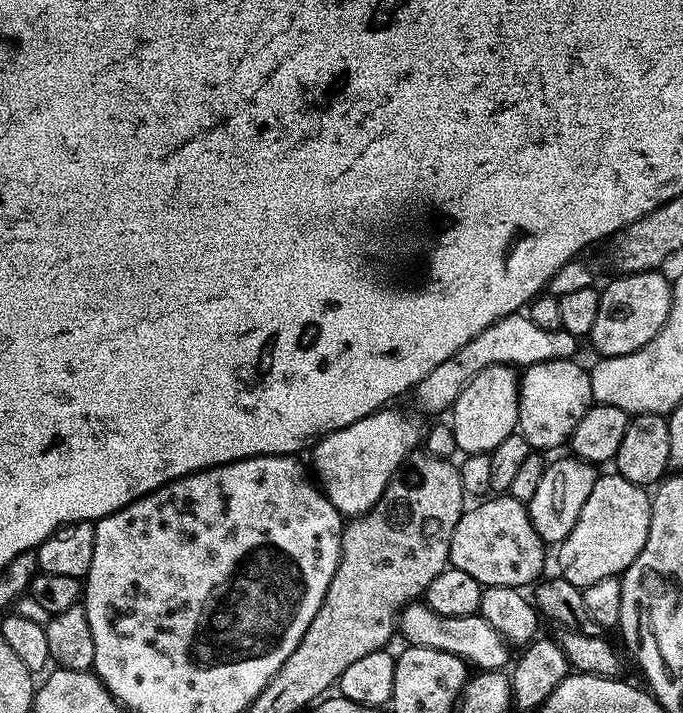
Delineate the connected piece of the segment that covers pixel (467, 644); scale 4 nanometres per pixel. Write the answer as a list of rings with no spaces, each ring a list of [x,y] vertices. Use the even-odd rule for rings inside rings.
[[[413,602],[405,606],[398,621],[399,635],[408,639],[409,645],[417,644],[434,650],[446,650],[446,654],[458,654],[458,658],[465,660],[473,669],[485,672],[504,670],[509,667],[508,651],[510,645],[507,640],[486,622],[479,614],[475,616],[443,616],[438,614],[426,602]]]

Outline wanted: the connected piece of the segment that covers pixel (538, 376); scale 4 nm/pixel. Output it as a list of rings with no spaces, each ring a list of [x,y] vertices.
[[[575,359],[551,360],[531,364],[520,376],[520,423],[518,431],[530,442],[533,450],[560,448],[571,441],[574,426],[592,407],[589,369]]]

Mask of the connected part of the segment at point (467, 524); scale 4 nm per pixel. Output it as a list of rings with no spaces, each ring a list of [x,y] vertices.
[[[498,494],[475,504],[478,505],[465,509],[454,528],[454,534],[451,535],[449,565],[470,574],[470,578],[474,578],[484,588],[510,586],[523,589],[524,584],[535,585],[545,575],[544,551],[546,551],[546,545],[543,540],[538,538],[537,531],[530,522],[527,505],[507,494]]]

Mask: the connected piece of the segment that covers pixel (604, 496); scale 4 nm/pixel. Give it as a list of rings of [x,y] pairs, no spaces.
[[[619,474],[611,475],[597,475],[594,490],[590,490],[590,498],[586,498],[578,522],[574,522],[574,530],[570,530],[567,538],[558,545],[559,575],[579,588],[594,586],[594,582],[602,582],[602,578],[620,576],[630,562],[642,554],[642,546],[646,546],[652,509],[649,493]]]

